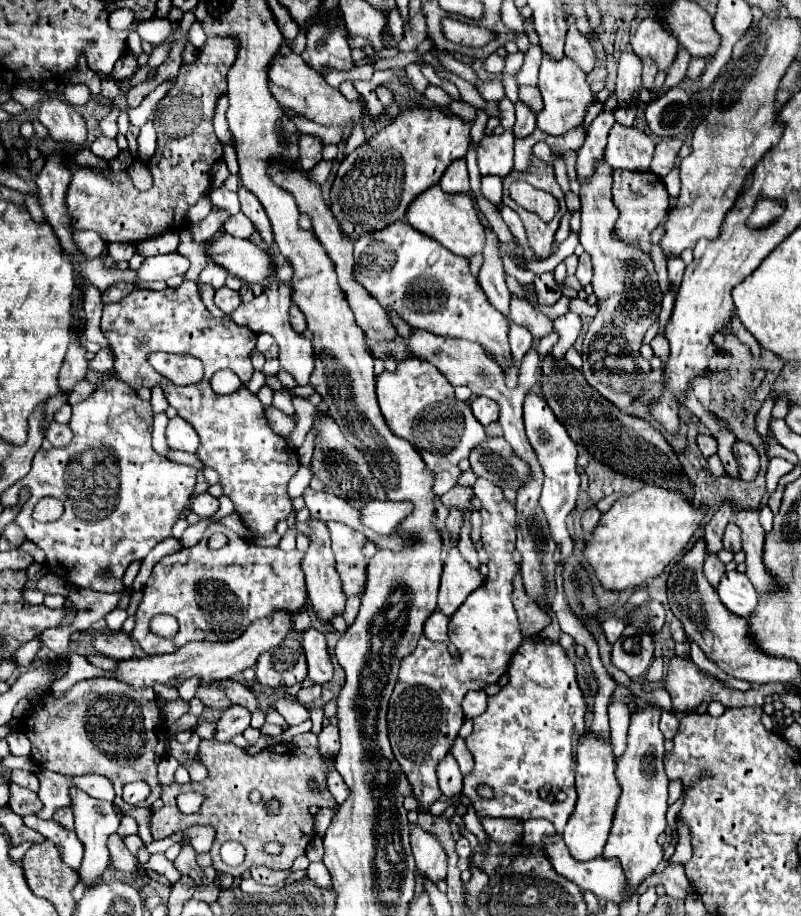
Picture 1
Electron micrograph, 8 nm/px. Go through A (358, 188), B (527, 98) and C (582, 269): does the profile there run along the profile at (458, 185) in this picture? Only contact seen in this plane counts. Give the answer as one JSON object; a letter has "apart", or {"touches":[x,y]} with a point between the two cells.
{"A":{"touches":[448,166]},"B":"apart","C":"apart"}

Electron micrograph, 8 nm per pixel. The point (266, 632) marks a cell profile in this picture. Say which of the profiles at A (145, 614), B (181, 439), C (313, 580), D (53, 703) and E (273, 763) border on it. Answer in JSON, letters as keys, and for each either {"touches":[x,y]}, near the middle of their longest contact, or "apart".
{"A":{"touches":[220,640]},"B":"apart","C":"apart","D":{"touches":[132,685]},"E":"apart"}

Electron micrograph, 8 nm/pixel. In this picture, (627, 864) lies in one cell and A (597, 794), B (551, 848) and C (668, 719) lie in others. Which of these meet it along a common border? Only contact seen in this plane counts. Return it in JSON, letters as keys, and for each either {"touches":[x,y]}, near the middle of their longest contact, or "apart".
{"A":{"touches":[616,805]},"B":{"touches":[621,870]},"C":{"touches":[659,726]}}

